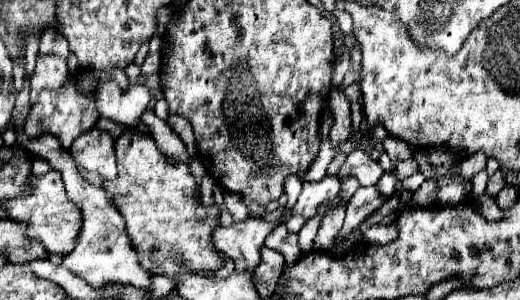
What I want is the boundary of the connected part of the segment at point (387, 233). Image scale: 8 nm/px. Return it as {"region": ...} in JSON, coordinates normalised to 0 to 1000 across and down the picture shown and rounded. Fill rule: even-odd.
{"region":[[[717,747],[710,767],[698,773],[698,793],[706,813],[744,813],[763,793],[763,753],[760,747]]]}

